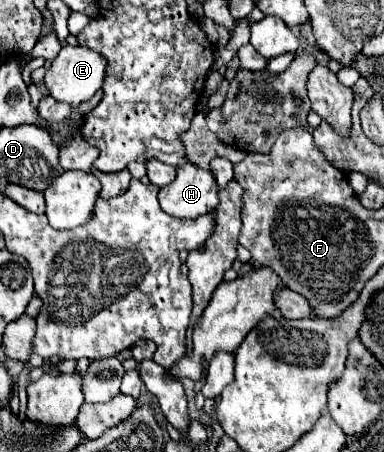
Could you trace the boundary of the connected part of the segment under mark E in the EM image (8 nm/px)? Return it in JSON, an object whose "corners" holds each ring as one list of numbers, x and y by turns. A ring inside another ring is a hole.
{"corners":[[65,45,65,47,61,47,59,55,51,63,51,67,47,69,43,81,45,81,45,87,53,99,67,103,71,107,79,107,79,103,91,99,95,95,95,91,101,89,103,79,105,79,105,71,107,71,107,61,101,53,97,53,93,49,79,47,79,45,77,47]]}

